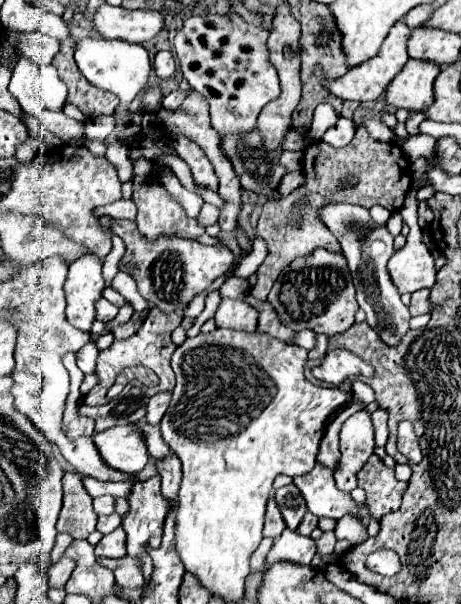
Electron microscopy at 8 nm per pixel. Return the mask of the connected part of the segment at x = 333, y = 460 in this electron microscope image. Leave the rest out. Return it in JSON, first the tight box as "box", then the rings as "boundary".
{"box":[317,402,365,470],"boundary":[[[354,402],[350,407],[343,412],[339,412],[339,416],[335,416],[335,420],[329,424],[329,430],[327,430],[327,436],[323,438],[323,446],[319,450],[319,456],[317,456],[317,462],[325,468],[331,468],[331,470],[337,470],[337,462],[339,462],[339,456],[341,456],[341,450],[339,450],[339,430],[343,426],[343,422],[353,415],[354,413],[365,409],[365,406],[359,402]]]}

